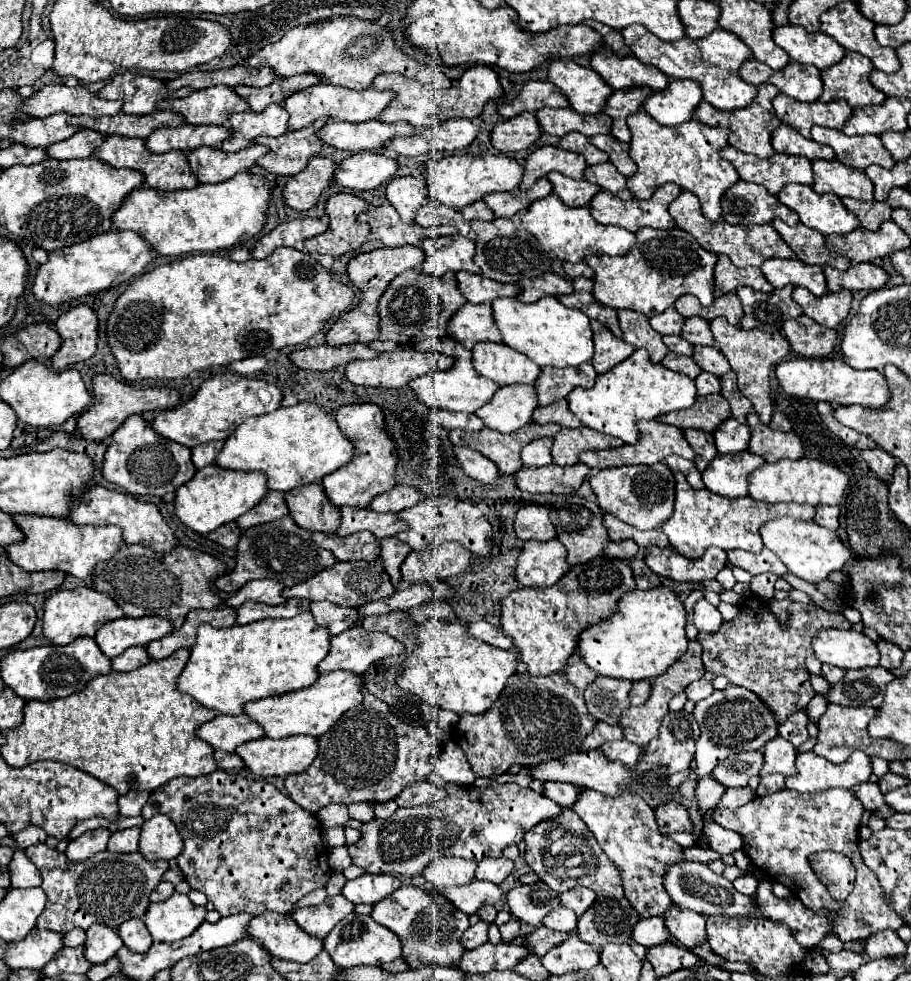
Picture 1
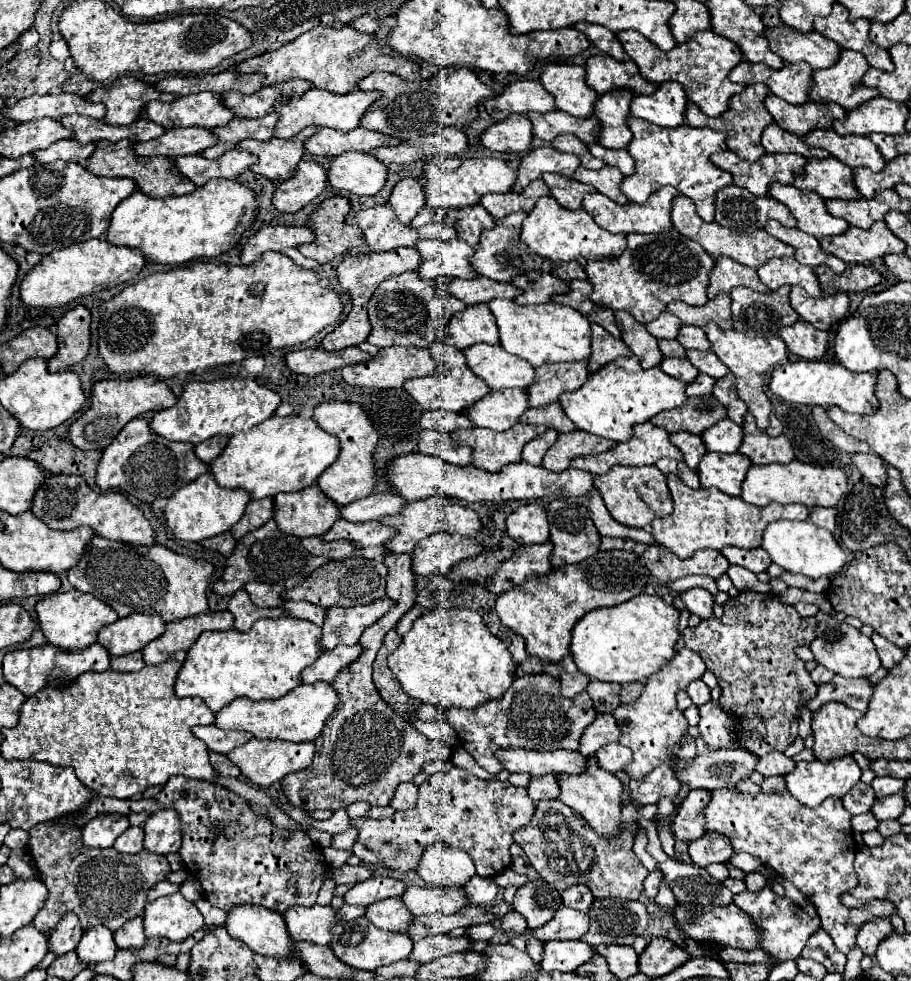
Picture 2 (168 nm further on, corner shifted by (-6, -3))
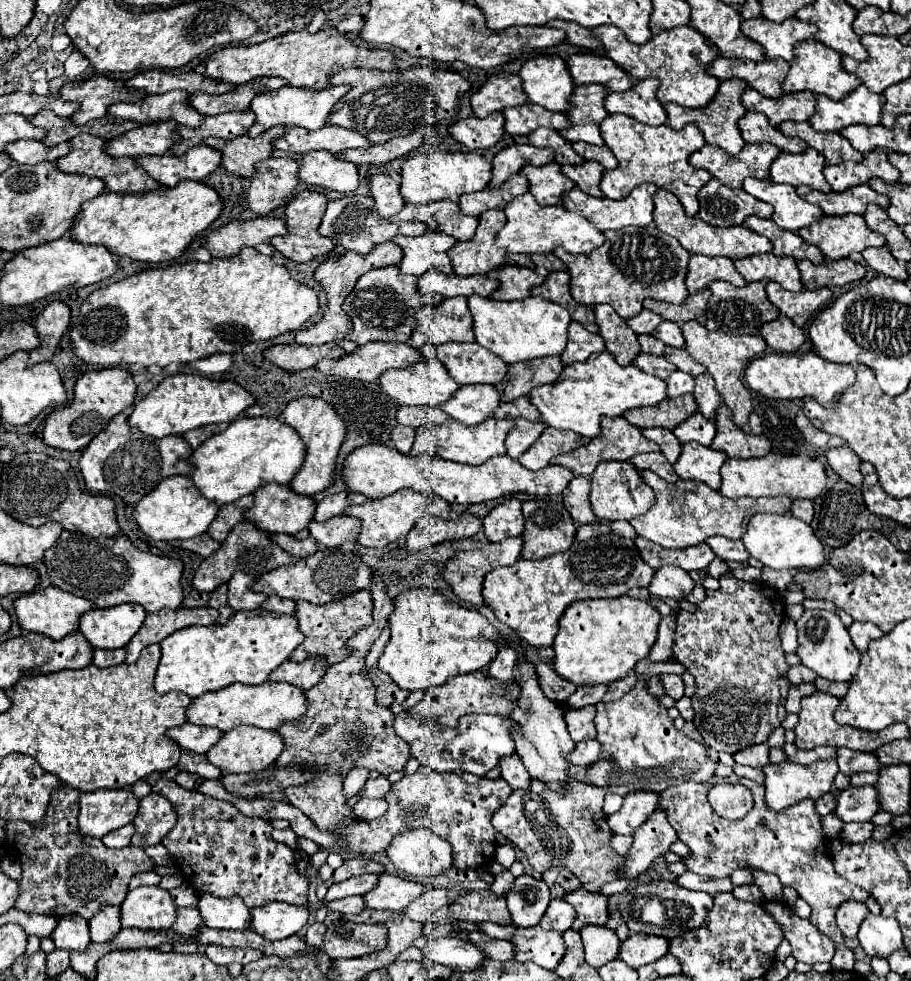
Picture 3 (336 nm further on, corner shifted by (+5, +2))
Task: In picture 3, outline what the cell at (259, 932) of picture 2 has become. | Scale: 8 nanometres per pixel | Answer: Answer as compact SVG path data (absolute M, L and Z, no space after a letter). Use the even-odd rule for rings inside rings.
M205 893L199 897L199 911L203 915L205 925L213 929L251 929L251 913L245 901L241 901L241 897L225 899Z

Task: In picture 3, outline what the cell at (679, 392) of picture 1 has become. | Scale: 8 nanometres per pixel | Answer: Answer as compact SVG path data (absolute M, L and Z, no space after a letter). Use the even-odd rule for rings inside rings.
M609 351L591 355L583 363L565 367L565 373L553 385L541 385L533 389L533 405L541 411L543 421L555 429L569 429L589 439L601 435L601 417L623 415L633 407L657 405L667 397L667 383L659 377L645 373L643 369L629 365L623 367Z

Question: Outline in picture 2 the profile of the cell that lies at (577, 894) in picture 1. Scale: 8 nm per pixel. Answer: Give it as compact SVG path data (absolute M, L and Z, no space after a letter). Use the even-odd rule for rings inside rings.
M576 884L576 886L570 886L570 888L566 888L562 892L562 902L568 908L580 910L580 912L588 912L588 908L594 902L594 896L592 896L592 892L588 888L584 888L582 884Z

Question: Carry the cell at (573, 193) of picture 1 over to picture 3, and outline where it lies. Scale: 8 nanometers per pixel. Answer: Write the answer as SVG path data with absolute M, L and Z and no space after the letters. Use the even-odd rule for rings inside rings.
M557 163L543 167L525 165L525 169L521 169L521 175L529 179L529 191L539 205L559 205L561 195L575 187L575 183L561 173L561 167Z

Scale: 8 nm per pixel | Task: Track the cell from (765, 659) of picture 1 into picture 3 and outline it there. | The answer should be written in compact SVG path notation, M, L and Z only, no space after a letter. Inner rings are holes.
M723 575L719 583L721 587L717 591L707 591L705 601L699 603L699 609L695 613L677 613L673 657L681 665L685 665L697 681L697 691L691 701L695 709L695 725L701 737L711 749L735 755L749 745L765 743L787 715L783 701L787 697L787 691L791 689L791 683L787 681L789 665L785 663L785 653L779 639L779 627L785 619L785 601L779 591L761 581L749 583L731 575Z

